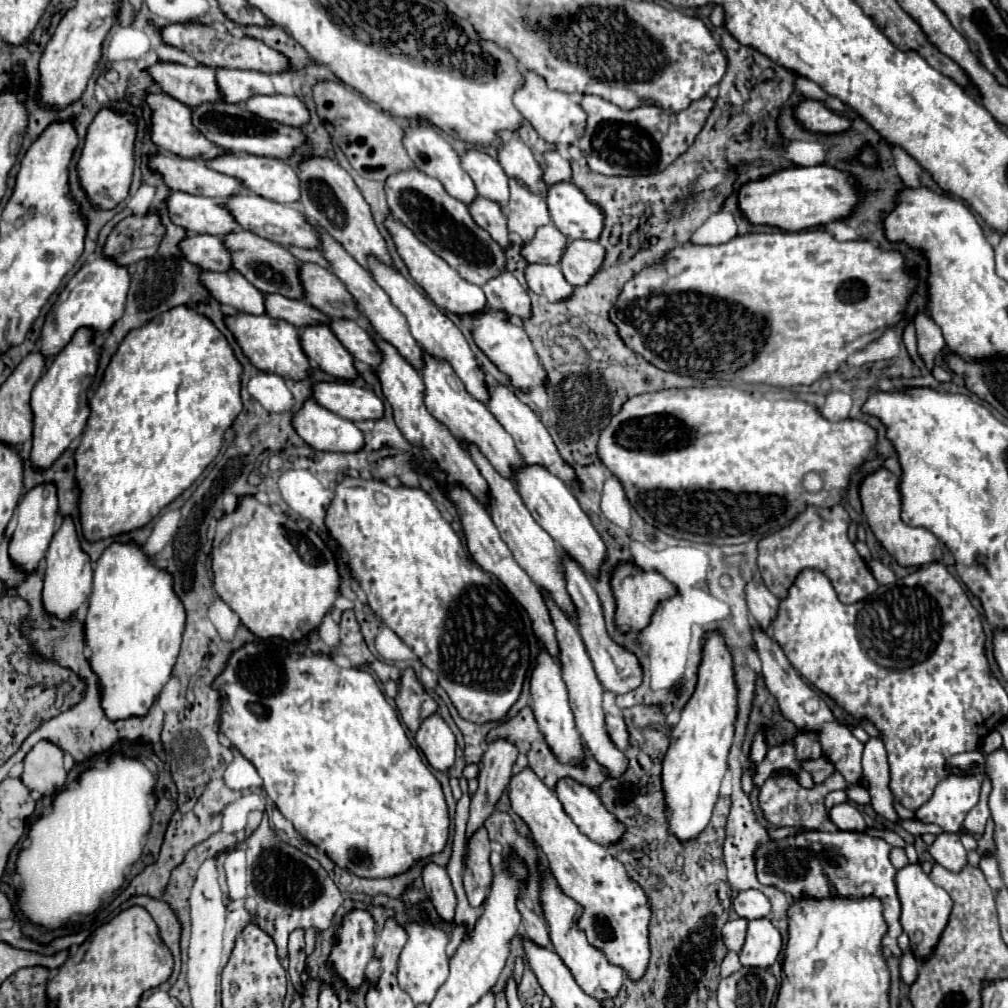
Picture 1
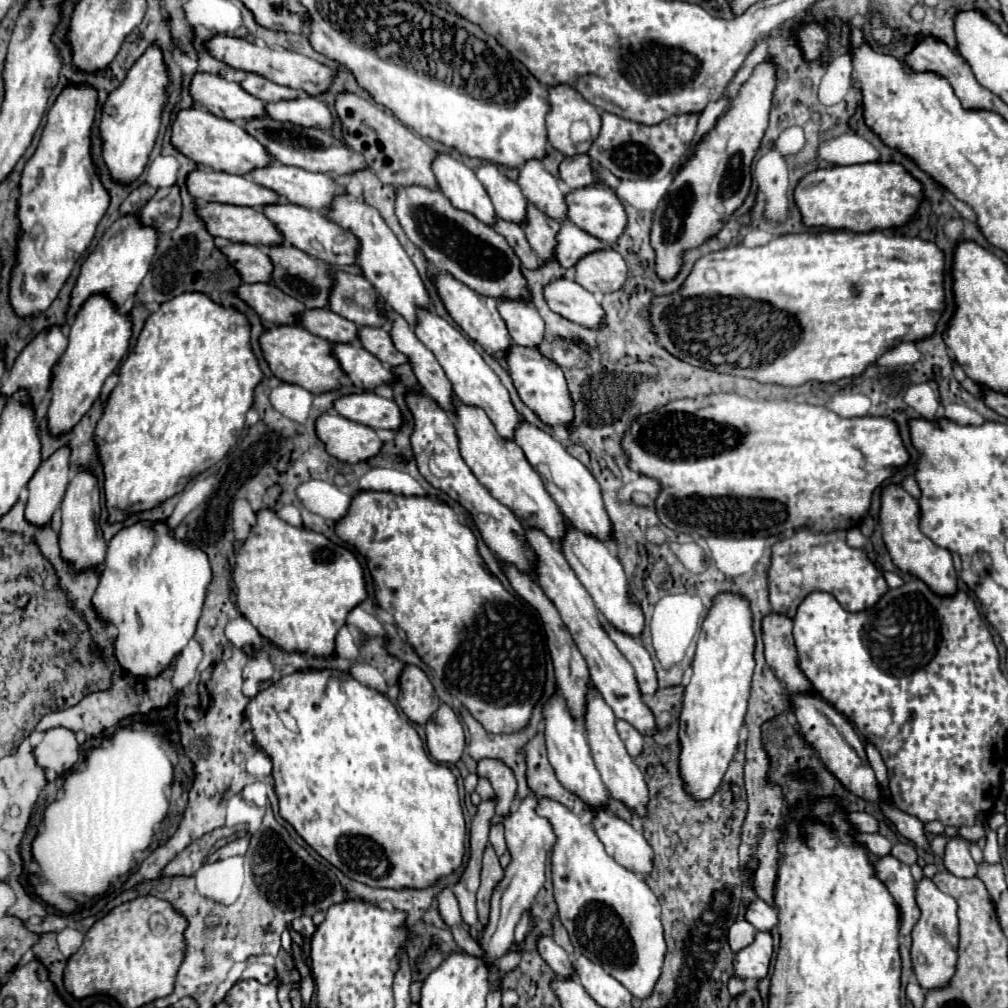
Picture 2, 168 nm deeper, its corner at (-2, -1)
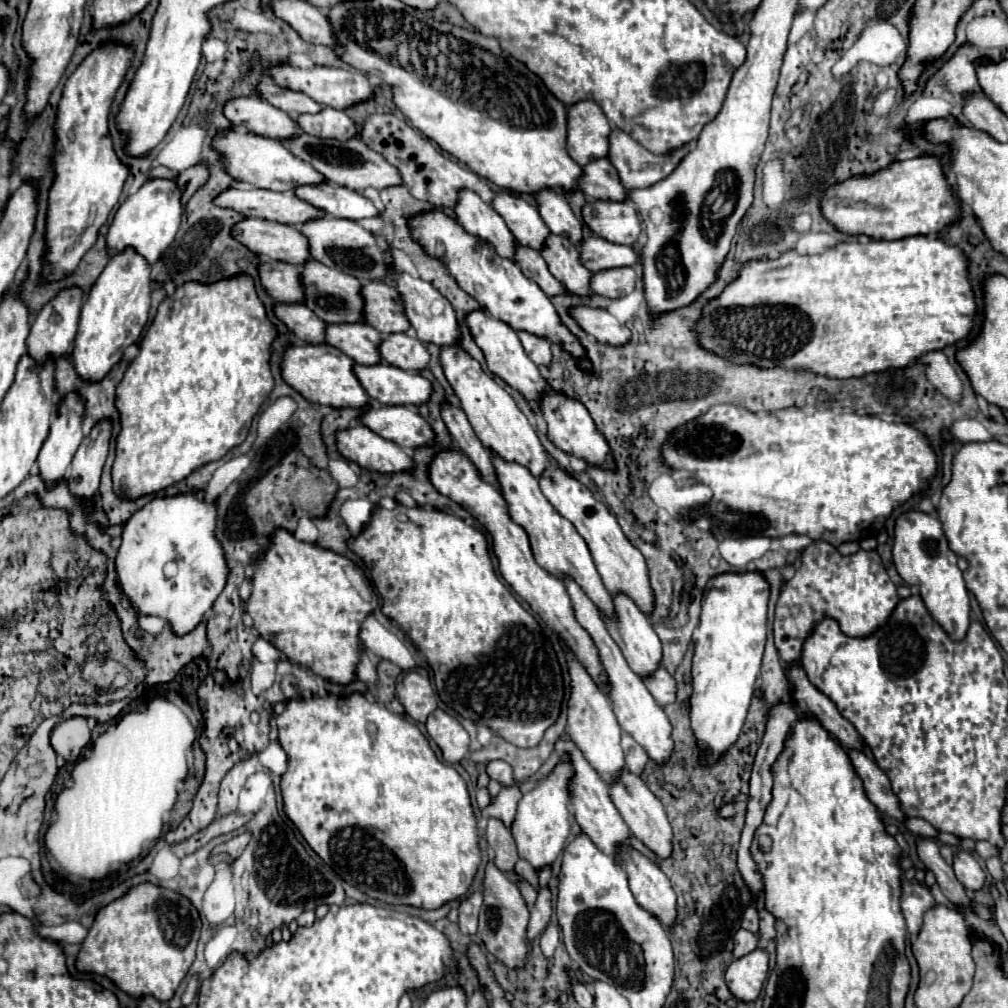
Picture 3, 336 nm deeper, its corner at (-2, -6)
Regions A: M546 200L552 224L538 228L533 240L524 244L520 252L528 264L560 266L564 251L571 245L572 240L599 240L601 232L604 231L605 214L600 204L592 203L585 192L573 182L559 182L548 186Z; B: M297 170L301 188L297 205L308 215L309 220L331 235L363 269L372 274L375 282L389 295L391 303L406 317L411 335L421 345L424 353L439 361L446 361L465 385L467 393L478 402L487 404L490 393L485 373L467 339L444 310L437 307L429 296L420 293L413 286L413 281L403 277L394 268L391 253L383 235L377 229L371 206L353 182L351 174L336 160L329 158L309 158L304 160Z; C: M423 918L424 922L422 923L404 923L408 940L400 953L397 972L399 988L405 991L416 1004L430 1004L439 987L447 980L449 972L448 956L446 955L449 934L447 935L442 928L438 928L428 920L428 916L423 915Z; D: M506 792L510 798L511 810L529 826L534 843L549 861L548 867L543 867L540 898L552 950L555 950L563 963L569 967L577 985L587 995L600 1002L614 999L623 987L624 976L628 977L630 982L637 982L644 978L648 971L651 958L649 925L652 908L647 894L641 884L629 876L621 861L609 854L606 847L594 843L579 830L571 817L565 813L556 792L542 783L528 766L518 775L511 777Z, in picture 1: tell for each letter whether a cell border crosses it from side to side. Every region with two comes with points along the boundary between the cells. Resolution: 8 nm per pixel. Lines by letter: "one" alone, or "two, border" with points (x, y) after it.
A: two, border (552, 224), (562, 232), (571, 240)
B: two, border (393, 267), (371, 257), (367, 261), (370, 271)
C: one
D: two, border (547, 867), (557, 887), (581, 908), (576, 927), (586, 941), (625, 975)

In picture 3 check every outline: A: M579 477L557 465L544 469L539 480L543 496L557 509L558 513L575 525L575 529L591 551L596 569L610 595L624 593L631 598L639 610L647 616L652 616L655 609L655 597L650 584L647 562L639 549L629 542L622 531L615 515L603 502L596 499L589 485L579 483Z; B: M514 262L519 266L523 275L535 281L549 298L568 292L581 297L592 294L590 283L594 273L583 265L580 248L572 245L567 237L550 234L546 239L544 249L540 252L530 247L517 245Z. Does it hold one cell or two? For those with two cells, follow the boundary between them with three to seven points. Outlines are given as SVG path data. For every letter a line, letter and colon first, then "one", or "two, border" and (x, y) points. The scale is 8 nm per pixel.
A: one
B: two, border (540, 251), (540, 255), (546, 263), (548, 270), (567, 292)

